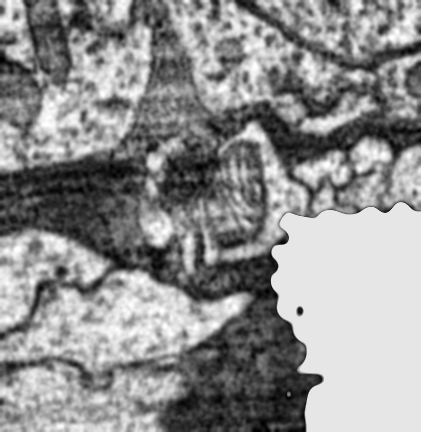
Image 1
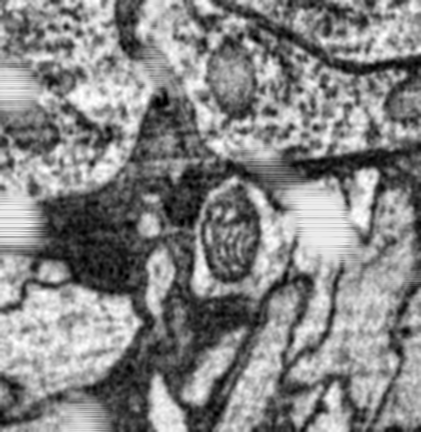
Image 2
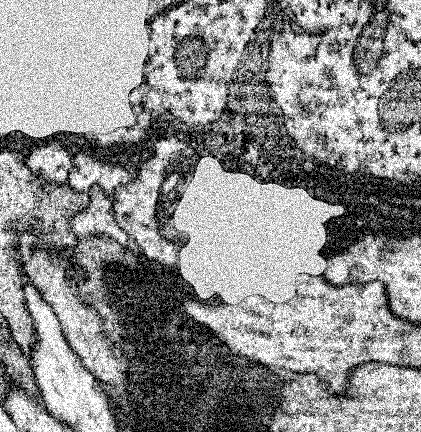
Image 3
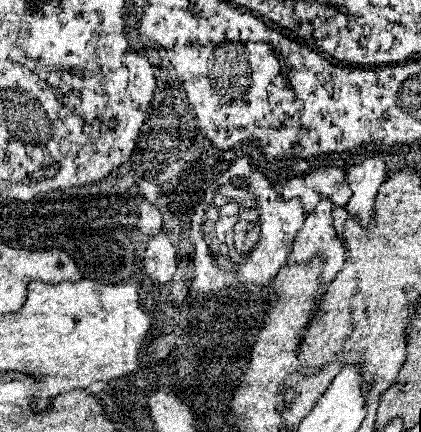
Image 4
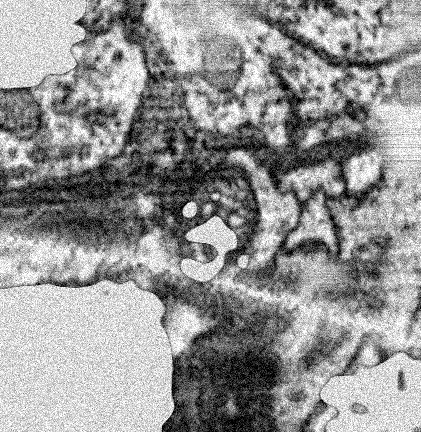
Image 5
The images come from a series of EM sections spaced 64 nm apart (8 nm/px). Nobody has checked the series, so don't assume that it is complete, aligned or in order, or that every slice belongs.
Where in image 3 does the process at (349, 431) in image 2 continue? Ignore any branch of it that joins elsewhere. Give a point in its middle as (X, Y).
(70, 393)

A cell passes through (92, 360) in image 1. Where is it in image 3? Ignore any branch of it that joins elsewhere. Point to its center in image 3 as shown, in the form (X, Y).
(295, 321)

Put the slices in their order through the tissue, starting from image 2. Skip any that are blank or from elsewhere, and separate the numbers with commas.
2, 4, 5, 3, 1

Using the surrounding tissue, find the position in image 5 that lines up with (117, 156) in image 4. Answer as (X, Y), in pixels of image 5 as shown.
(111, 154)

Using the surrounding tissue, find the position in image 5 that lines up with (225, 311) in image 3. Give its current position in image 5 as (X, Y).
(201, 312)

